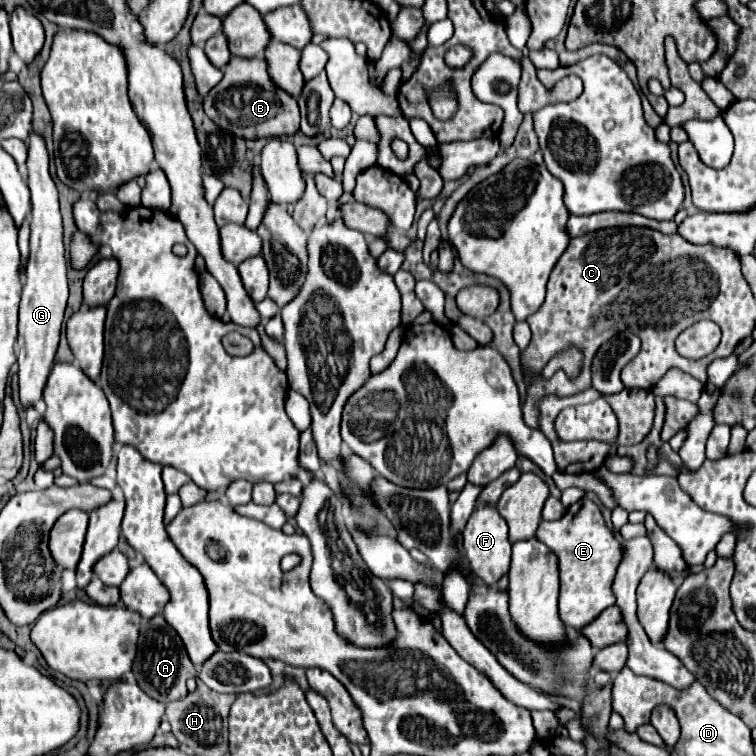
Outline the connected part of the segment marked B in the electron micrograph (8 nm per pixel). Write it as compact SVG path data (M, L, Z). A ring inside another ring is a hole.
M232 58L224 68L224 78L204 96L204 112L216 126L236 134L238 138L268 138L268 136L292 136L300 128L298 104L292 96L272 84L266 72L266 60L256 58Z

